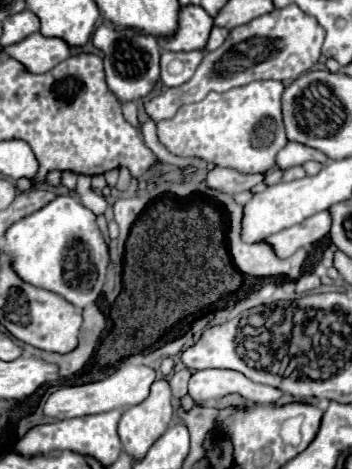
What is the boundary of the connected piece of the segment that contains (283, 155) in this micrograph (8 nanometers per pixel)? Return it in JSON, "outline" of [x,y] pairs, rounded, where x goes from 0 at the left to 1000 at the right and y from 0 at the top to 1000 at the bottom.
{"outline":[[[818,303],[818,307],[784,328],[784,354],[790,354],[795,362],[818,362],[818,358],[830,358],[830,354],[858,354],[858,350],[875,345],[875,341],[926,345],[932,337],[926,337],[915,324],[903,324],[903,320],[892,320],[892,316],[875,316],[875,311],[864,311],[864,307],[852,307],[852,303]]]}

